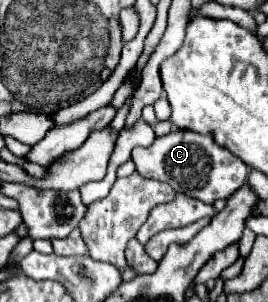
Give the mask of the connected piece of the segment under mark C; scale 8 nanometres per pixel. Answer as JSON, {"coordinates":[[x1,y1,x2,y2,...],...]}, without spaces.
{"coordinates":[[192,131,168,133,154,139,150,147,136,147,132,151,132,161,142,177,164,181,172,185,174,191,186,193,210,205,216,199,228,199,246,183,248,177,248,165,244,165,244,161,240,161,228,149,216,145,212,135,200,135]]}

